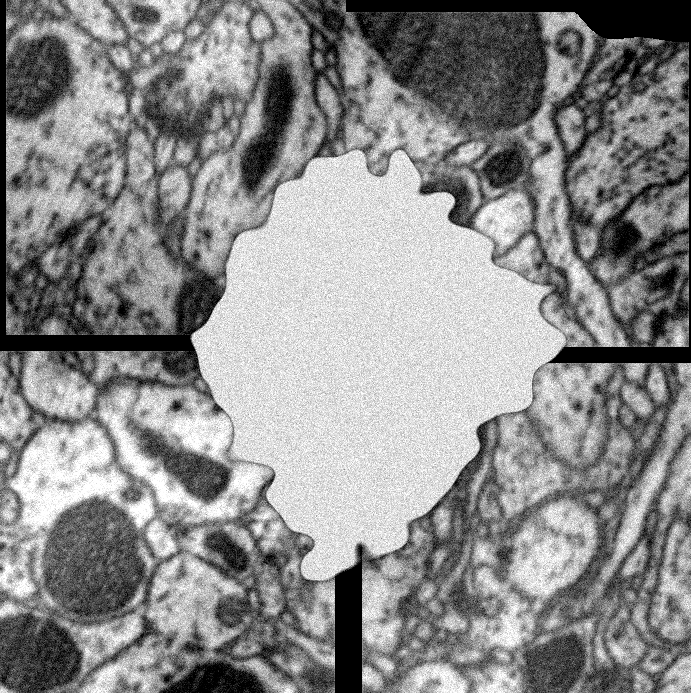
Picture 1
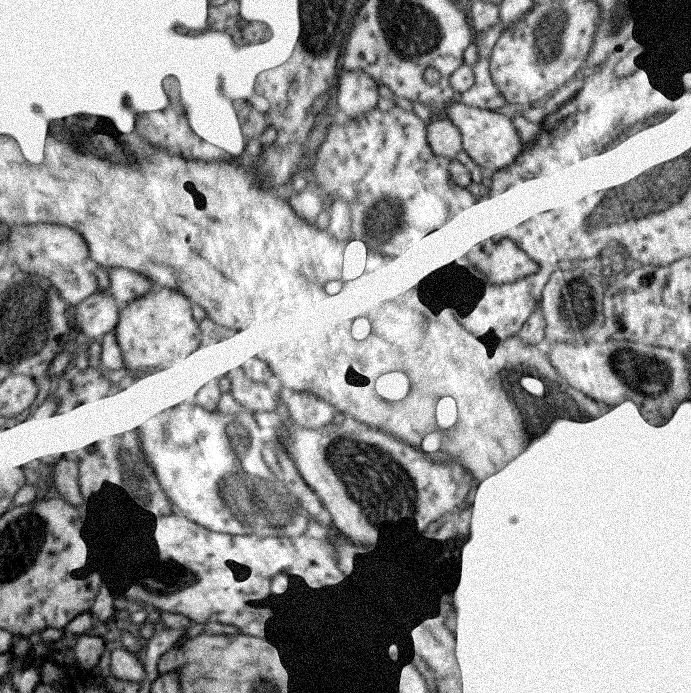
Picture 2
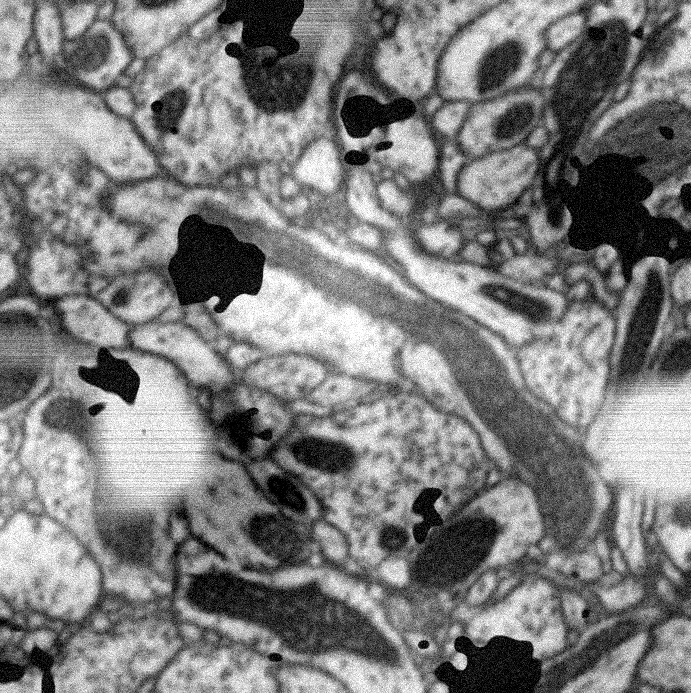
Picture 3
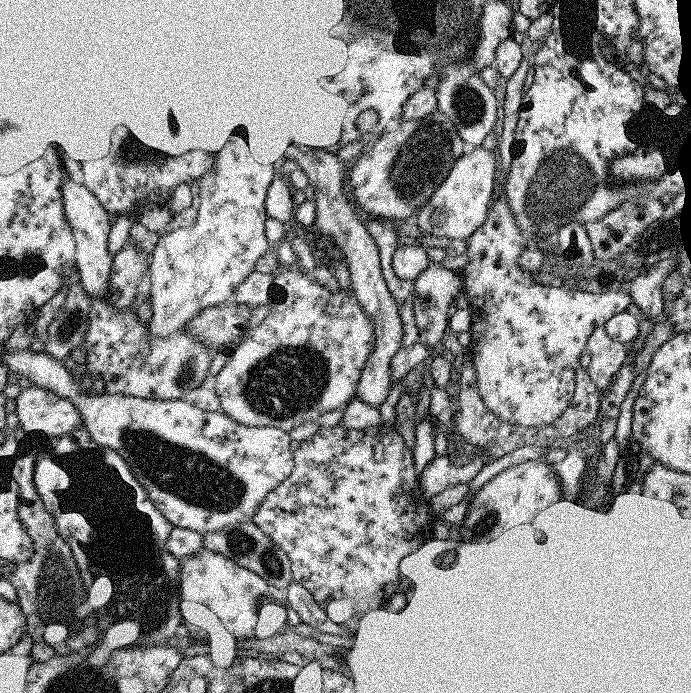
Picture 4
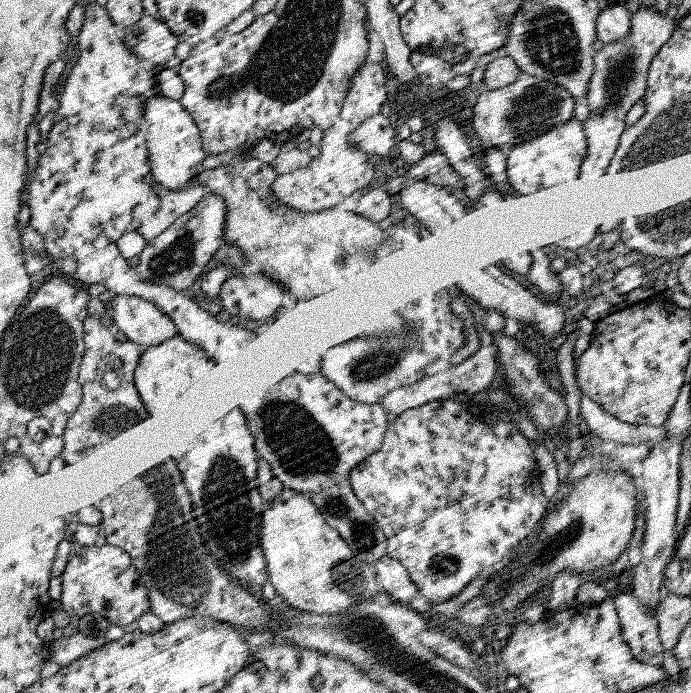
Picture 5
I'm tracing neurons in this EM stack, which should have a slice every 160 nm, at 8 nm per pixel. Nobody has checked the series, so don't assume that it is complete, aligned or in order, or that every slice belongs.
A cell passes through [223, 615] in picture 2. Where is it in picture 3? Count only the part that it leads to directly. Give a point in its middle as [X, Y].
[316, 616]

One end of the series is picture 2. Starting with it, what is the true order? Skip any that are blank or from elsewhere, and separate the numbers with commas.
2, 3, 5, 4, 1

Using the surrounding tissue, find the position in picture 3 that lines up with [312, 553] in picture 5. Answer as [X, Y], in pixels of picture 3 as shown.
[253, 536]

